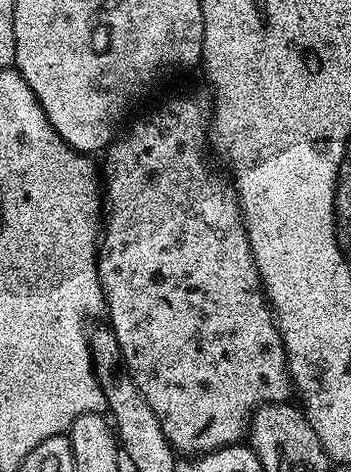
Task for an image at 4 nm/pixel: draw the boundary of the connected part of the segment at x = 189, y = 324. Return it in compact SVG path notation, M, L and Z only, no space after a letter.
M207 97L204 98L172 98L169 102L164 102L157 108L153 114L148 114L145 118L140 118L128 131L125 129L120 137L113 141L103 155L104 166L102 162L102 170L106 177L102 182L102 202L106 207L106 213L102 218L102 233L98 239L98 253L96 263L98 264L98 276L102 284L102 292L104 293L104 304L106 307L106 318L110 323L114 336L118 336L118 344L122 348L122 356L126 368L130 372L130 376L134 380L134 384L138 384L138 392L142 392L142 396L146 400L146 404L150 404L150 408L154 410L154 416L158 418L158 424L162 428L162 432L166 436L166 440L172 445L172 449L177 455L196 454L195 456L203 456L209 454L211 450L217 450L220 446L237 445L247 435L248 424L252 420L254 413L260 406L268 406L272 402L287 402L293 397L294 387L292 385L292 377L288 371L288 361L286 360L286 352L284 351L284 341L280 335L280 327L276 325L276 320L272 312L272 307L264 293L264 285L260 282L260 273L254 264L254 256L250 248L250 240L248 233L244 227L244 217L240 214L240 201L236 199L236 187L223 173L219 174L214 167L208 163L208 154L210 158L209 142L210 142L210 102Z

